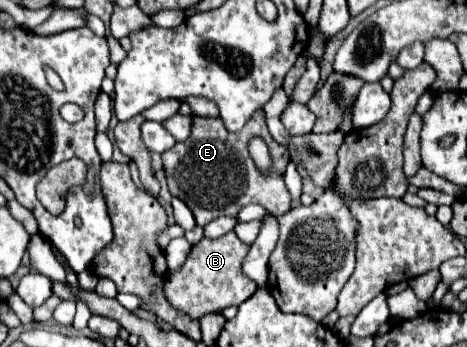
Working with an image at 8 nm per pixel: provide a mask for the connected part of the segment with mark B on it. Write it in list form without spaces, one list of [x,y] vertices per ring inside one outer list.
[[[234,231],[222,235],[220,239],[204,237],[190,251],[182,269],[170,273],[170,277],[166,279],[166,285],[164,285],[164,297],[168,299],[168,303],[174,309],[186,313],[192,319],[198,319],[206,313],[220,313],[222,309],[226,309],[230,305],[238,307],[248,297],[252,297],[256,291],[256,283],[250,281],[242,273],[242,261],[246,257],[248,249],[250,249],[250,245],[242,243]]]

